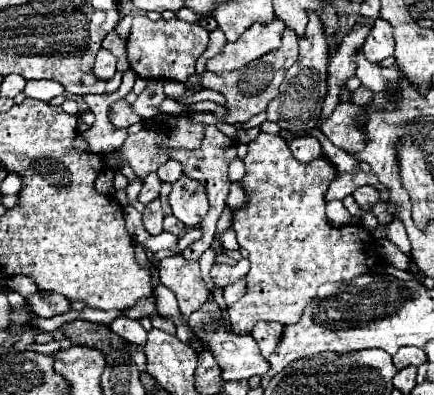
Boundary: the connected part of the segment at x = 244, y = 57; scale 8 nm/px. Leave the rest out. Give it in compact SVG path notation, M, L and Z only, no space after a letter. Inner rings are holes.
M273 19L271 23L255 23L251 25L235 43L227 43L219 55L207 61L207 71L223 73L235 71L281 45L281 33L285 31L285 23L281 19Z

